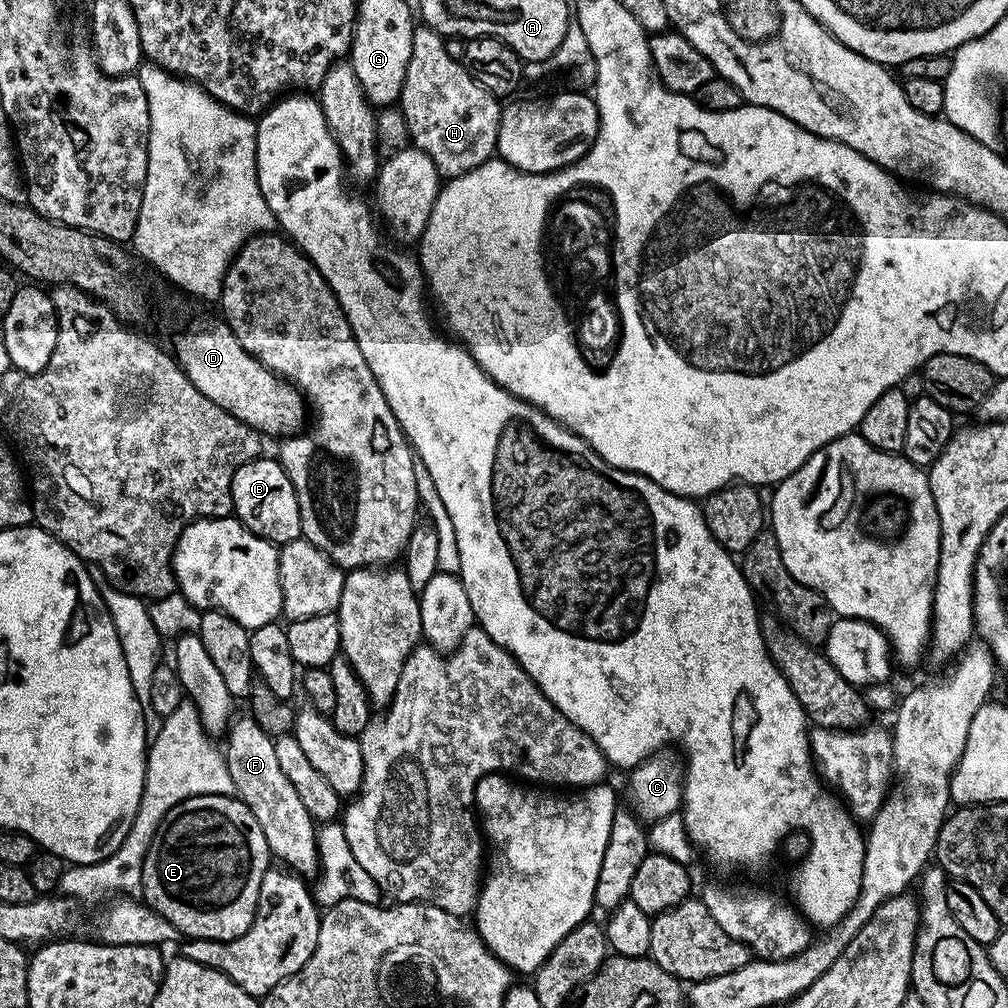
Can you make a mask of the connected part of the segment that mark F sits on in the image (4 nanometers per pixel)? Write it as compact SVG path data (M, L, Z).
M237 715L233 719L226 733L228 748L223 749L224 761L228 764L230 778L234 782L234 793L252 811L254 818L258 818L258 826L262 826L262 834L266 834L266 846L269 853L275 859L277 856L281 860L279 863L287 866L297 876L301 878L315 877L320 866L320 855L316 849L317 825L306 810L306 806L302 806L302 798L298 798L298 790L294 790L290 778L286 778L286 773L278 763L275 739L268 736L266 730L262 730L262 726L258 726L258 722L252 720L251 715L243 715Z

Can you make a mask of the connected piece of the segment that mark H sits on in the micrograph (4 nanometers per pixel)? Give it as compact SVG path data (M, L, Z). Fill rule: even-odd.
M413 27L410 62L406 66L406 82L402 82L398 111L406 118L411 147L422 150L441 177L451 178L493 159L502 104L466 71L461 61L446 54L444 42L445 37L433 28Z

